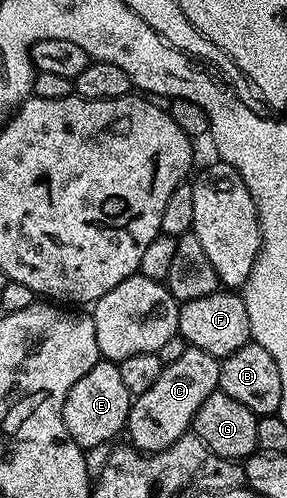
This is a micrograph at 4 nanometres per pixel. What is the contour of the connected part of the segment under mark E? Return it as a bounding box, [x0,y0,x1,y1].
[62,360,134,451]

